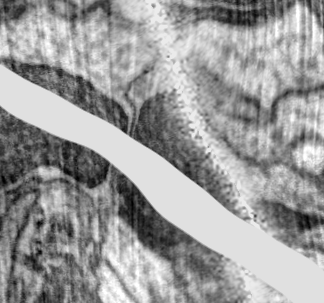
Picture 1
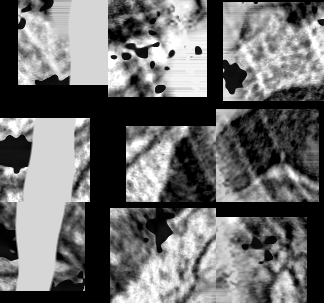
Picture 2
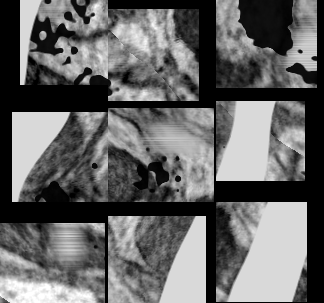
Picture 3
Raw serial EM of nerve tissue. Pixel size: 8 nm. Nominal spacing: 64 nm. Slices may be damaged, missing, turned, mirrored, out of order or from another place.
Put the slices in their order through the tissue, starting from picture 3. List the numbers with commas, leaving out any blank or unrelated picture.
3, 1, 2

